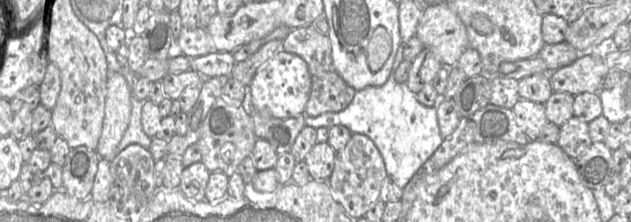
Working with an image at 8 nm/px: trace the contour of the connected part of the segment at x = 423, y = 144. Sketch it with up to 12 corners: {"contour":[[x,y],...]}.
{"contour":[[393,72],[342,112],[306,117],[369,137],[401,189],[443,142],[425,107]]}

